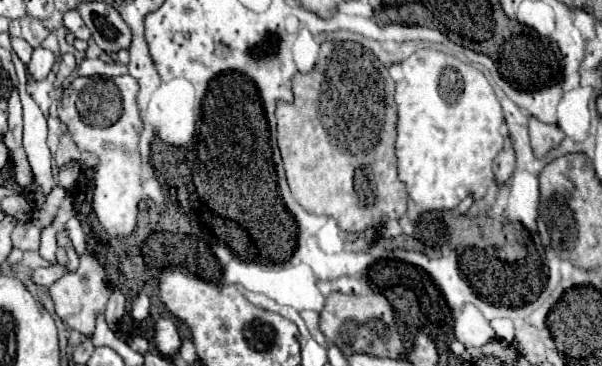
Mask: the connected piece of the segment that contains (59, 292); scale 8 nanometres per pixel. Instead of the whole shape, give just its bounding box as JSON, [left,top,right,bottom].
[49,255,111,335]

